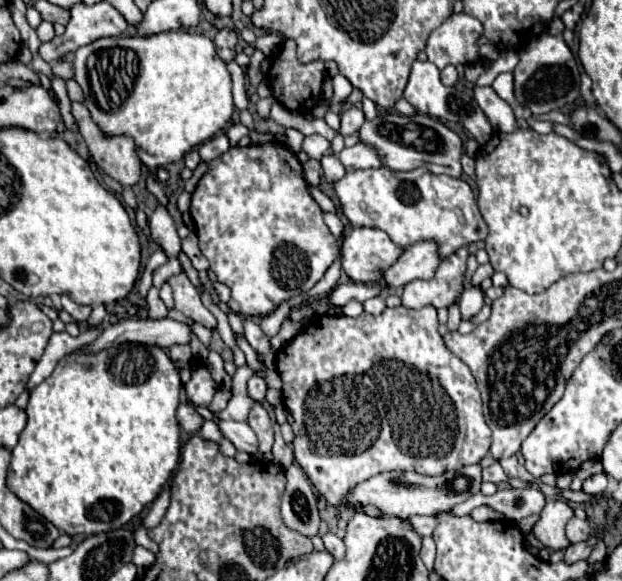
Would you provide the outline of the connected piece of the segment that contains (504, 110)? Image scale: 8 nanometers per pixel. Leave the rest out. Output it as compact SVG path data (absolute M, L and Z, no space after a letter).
M491 86L475 88L475 102L485 112L495 132L515 132L517 130L517 122L515 122L511 104L499 98Z

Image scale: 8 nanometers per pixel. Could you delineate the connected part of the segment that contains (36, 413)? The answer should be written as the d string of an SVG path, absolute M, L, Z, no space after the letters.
M119 344L101 354L71 352L63 356L51 376L29 396L27 426L11 450L7 486L69 536L91 536L125 526L159 496L179 464L181 430L175 418L179 388L179 372L159 346Z

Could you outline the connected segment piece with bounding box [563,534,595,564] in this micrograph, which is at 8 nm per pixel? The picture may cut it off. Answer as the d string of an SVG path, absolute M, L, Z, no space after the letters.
M595 534L587 540L587 542L579 542L579 544L571 544L569 548L565 548L565 556L563 562L573 564L575 560L587 560L587 556L591 554L591 548L595 546Z

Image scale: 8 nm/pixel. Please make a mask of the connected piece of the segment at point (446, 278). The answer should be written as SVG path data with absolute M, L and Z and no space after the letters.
M467 246L453 252L445 258L431 280L413 280L403 290L403 306L405 308L423 308L435 306L449 308L461 300L461 292L465 290L465 272L467 272Z

